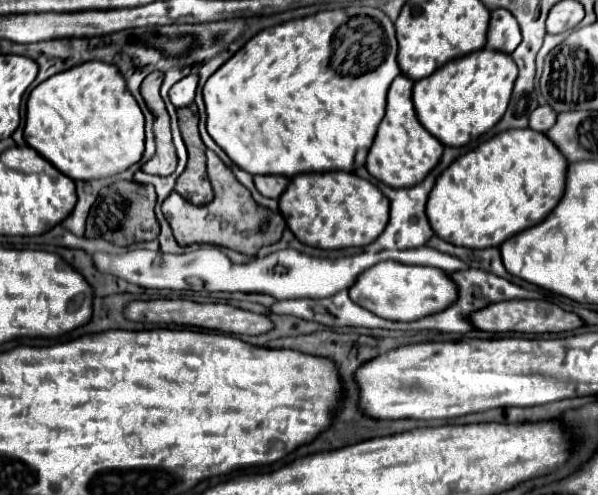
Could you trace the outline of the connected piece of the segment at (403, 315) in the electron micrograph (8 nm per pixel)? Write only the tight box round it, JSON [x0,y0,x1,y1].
[348,261,456,321]

